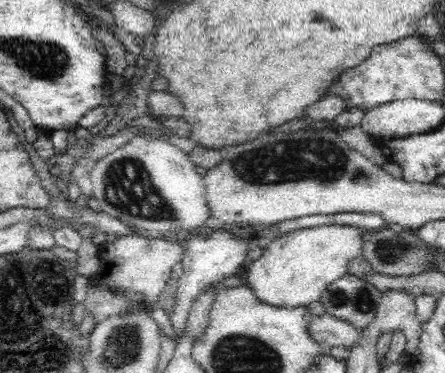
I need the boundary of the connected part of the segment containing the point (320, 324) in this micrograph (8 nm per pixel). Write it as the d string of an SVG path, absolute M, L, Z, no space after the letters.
M328 313L320 316L313 315L308 323L307 331L314 342L326 349L342 346L347 350L357 343L359 334L362 332L345 320L340 320Z

